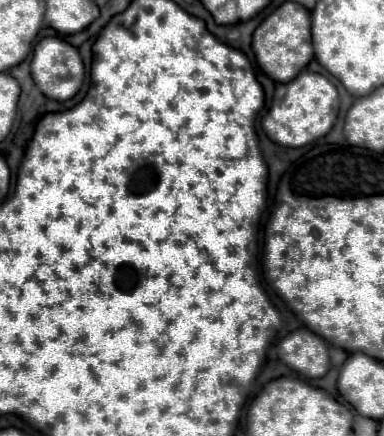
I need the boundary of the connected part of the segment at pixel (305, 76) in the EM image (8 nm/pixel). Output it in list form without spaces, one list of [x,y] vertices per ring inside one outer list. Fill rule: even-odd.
[[[301,71],[293,81],[277,85],[269,113],[263,117],[261,125],[267,137],[283,147],[303,147],[329,133],[337,119],[339,93],[337,87],[321,73]]]

